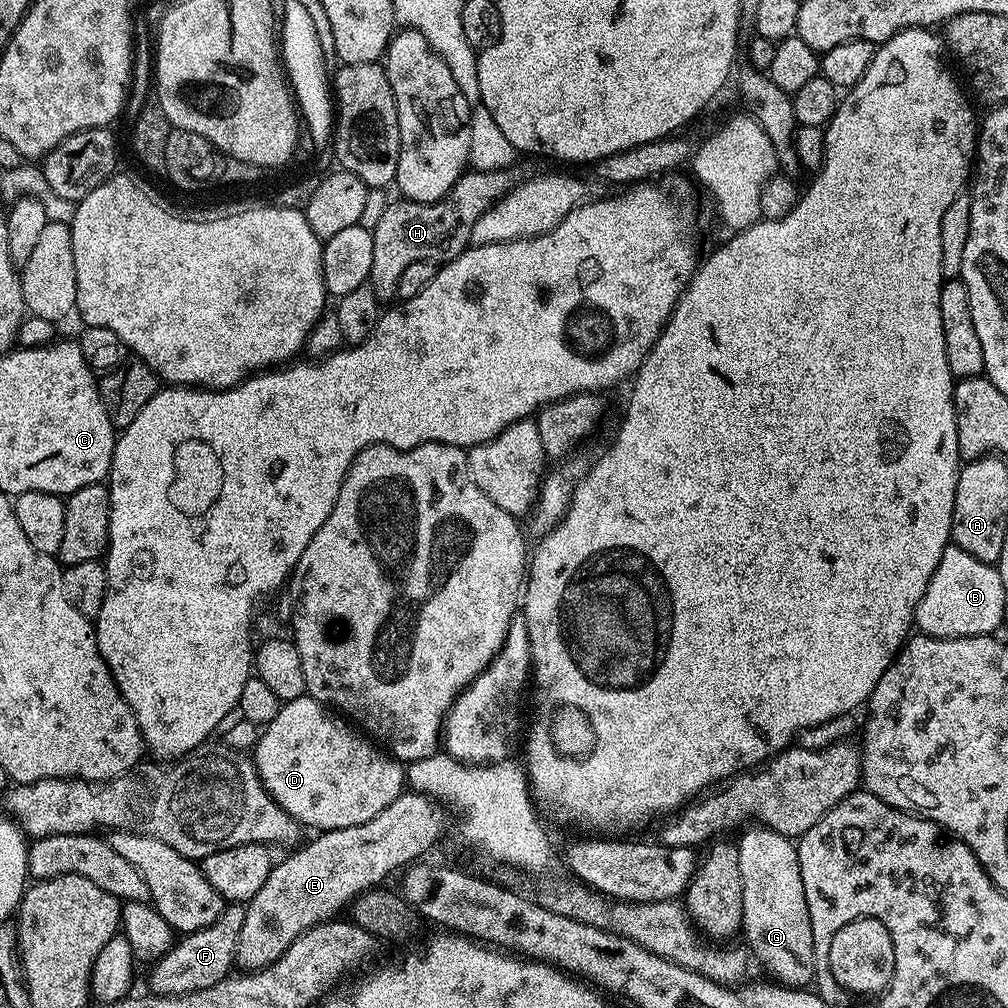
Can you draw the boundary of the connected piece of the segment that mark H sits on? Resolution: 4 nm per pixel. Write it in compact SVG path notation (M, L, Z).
M515 167L489 172L468 170L458 178L443 200L423 204L396 198L396 201L388 202L382 218L372 229L374 263L370 266L368 284L377 298L388 302L396 296L398 278L402 278L402 270L406 270L410 262L429 260L443 266L461 256L464 249L472 244L474 222L478 222L484 212L489 212L506 193L514 191L516 185L521 183L522 176L516 171Z

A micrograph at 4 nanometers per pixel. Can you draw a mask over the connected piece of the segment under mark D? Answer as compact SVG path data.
M305 694L298 699L292 699L285 701L278 712L273 722L265 725L265 728L261 731L259 742L253 748L252 757L253 764L256 767L256 771L259 774L259 778L263 783L267 792L275 798L280 806L288 814L299 821L299 823L308 829L312 829L318 832L328 831L330 829L344 829L346 826L362 825L369 821L370 818L374 818L377 814L381 813L390 803L394 802L397 797L401 795L406 786L406 770L403 763L397 760L395 757L389 756L385 751L382 751L367 735L357 732L358 735L350 728L352 727L347 721L342 720L342 723L338 722L338 719L329 709L317 702L316 699Z

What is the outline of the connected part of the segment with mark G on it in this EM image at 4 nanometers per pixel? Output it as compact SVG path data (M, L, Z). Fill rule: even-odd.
M752 826L744 831L739 833L738 839L743 939L748 939L746 944L751 955L755 959L757 956L781 985L807 989L816 978L814 934L810 930L810 910L806 906L806 890L802 890L796 844L789 837L763 826Z

